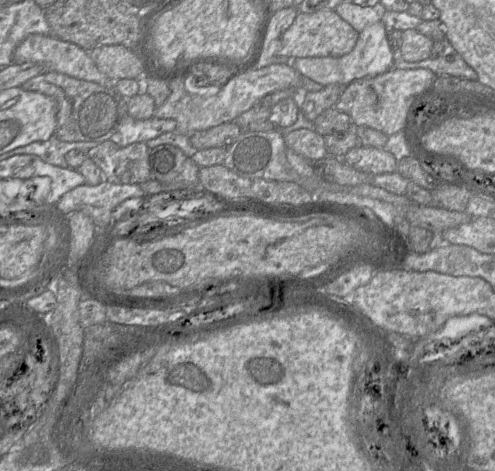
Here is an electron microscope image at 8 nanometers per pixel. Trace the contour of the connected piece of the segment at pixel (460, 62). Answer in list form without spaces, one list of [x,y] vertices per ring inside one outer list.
[[[444,39],[443,43],[443,53],[437,58],[428,58],[417,62],[398,62],[392,68],[424,68],[433,71],[437,76],[450,75],[468,80],[477,80],[474,69],[463,60],[450,42]]]

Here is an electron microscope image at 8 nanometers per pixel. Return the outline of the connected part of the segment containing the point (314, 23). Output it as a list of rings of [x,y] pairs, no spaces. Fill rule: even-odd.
[[[319,10],[312,13],[298,12],[292,25],[282,36],[279,57],[341,57],[354,49],[358,37],[359,33],[335,10]]]

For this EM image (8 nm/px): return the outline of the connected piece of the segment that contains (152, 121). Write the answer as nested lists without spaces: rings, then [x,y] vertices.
[[[126,115],[110,140],[120,147],[125,147],[136,142],[147,142],[166,132],[173,132],[176,126],[174,119],[152,117],[139,120]]]

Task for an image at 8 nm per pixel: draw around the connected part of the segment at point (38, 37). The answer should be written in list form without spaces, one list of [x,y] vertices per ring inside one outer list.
[[[31,34],[15,48],[12,64],[23,64],[25,62],[35,62],[41,64],[47,70],[63,73],[77,79],[95,82],[101,86],[111,86],[114,83],[98,69],[92,53],[74,43],[63,41],[51,34]]]

